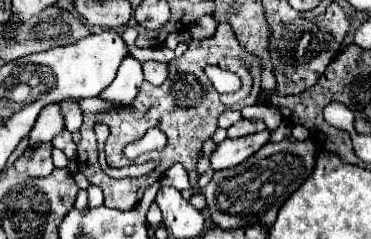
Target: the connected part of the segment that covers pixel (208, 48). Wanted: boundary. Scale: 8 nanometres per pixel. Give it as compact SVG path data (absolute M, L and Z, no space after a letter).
M220 24L212 38L202 40L202 42L190 42L186 54L182 54L180 58L176 58L176 60L172 60L168 64L170 66L170 74L168 74L168 78L166 78L166 82L162 86L154 86L148 81L144 81L136 96L136 100L134 100L134 104L128 110L122 110L118 114L100 114L98 116L98 120L108 124L108 128L112 130L108 140L106 140L106 160L114 168L132 164L124 156L122 150L124 150L126 144L130 144L134 140L140 140L148 128L156 126L156 128L160 128L168 136L168 146L162 152L152 152L152 154L144 154L144 156L136 158L136 164L148 162L148 160L156 162L156 168L150 174L142 176L142 178L114 180L114 178L108 178L106 174L98 174L96 170L86 166L84 172L88 172L86 176L90 178L92 184L102 188L104 204L106 206L120 208L120 210L134 208L142 200L144 190L150 188L154 182L158 182L162 178L162 174L170 166L174 166L176 162L180 162L186 168L186 172L190 176L190 184L196 186L196 182L198 182L198 174L196 174L198 150L202 148L202 142L208 140L214 134L214 130L218 128L216 118L218 118L218 114L224 112L224 104L220 102L220 94L212 88L212 82L204 76L204 66L206 64L218 64L226 54L244 54L244 50L238 46L230 26Z

